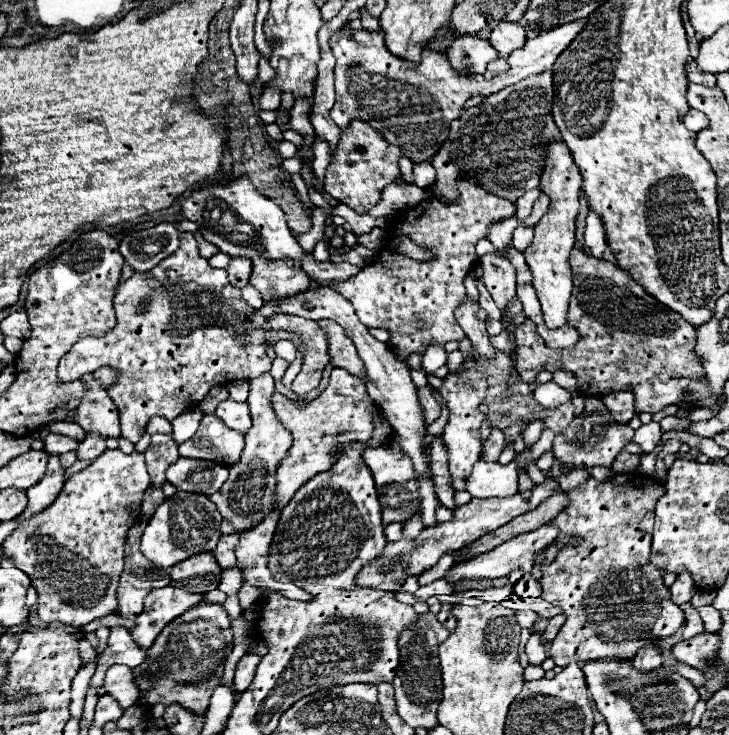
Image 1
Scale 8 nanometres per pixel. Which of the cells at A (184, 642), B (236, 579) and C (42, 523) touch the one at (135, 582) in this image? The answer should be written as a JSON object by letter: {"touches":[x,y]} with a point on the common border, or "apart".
{"A":"apart","B":"apart","C":{"touches":[116,594]}}

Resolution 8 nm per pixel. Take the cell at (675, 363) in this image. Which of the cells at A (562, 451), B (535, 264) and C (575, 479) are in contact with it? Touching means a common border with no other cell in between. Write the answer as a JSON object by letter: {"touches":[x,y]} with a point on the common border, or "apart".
{"A":{"touches":[593,396]},"B":{"touches":[572,284]},"C":"apart"}

